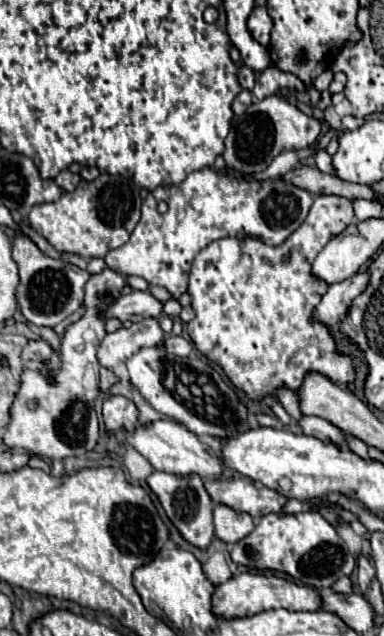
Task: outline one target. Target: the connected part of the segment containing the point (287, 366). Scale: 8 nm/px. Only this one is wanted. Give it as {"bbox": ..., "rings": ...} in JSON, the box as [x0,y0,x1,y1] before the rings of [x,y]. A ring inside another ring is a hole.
{"bbox":[187,196,355,400],"rings":[[[317,196],[317,198],[313,200],[313,206],[311,206],[311,210],[309,210],[305,222],[303,222],[281,246],[267,246],[267,244],[263,244],[261,240],[249,238],[249,236],[247,236],[247,238],[221,238],[221,240],[211,242],[207,248],[203,248],[203,250],[195,256],[193,268],[191,268],[191,274],[189,274],[189,290],[187,290],[189,296],[191,296],[191,300],[193,300],[191,306],[193,306],[193,310],[195,310],[195,318],[187,324],[187,332],[189,332],[191,340],[195,342],[195,346],[199,348],[199,352],[203,352],[209,360],[217,362],[217,364],[225,370],[225,374],[229,376],[229,380],[231,380],[239,390],[243,390],[249,398],[261,400],[261,396],[265,396],[265,394],[275,394],[275,388],[279,388],[279,386],[287,386],[287,388],[291,388],[291,390],[297,390],[297,384],[301,384],[305,372],[321,372],[321,374],[325,374],[327,378],[331,378],[333,382],[341,382],[343,386],[349,386],[349,384],[353,382],[353,376],[355,376],[355,374],[353,374],[351,358],[337,354],[333,336],[329,334],[329,328],[325,328],[325,324],[315,324],[315,322],[311,322],[311,312],[313,312],[313,308],[319,304],[321,296],[323,296],[325,290],[327,290],[327,284],[325,284],[325,282],[319,282],[319,280],[315,280],[315,278],[311,276],[311,264],[313,264],[313,260],[317,258],[317,254],[323,250],[323,246],[333,238],[333,234],[341,234],[341,232],[353,222],[353,216],[355,216],[355,214],[353,214],[353,204],[351,204],[349,198],[343,198],[343,196]]]}

